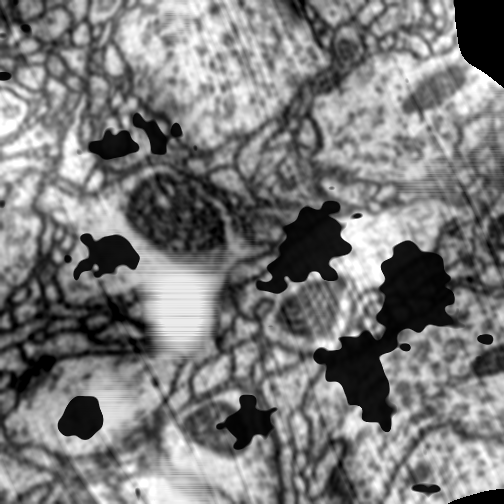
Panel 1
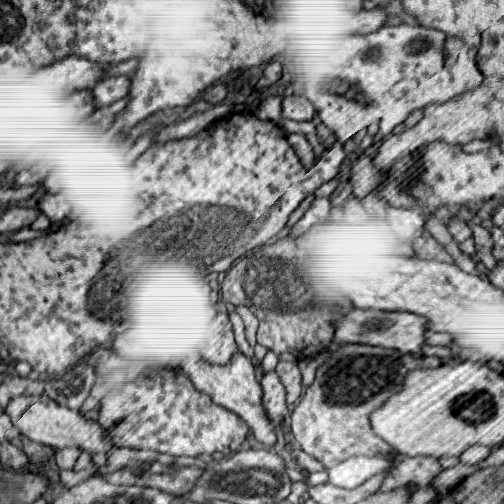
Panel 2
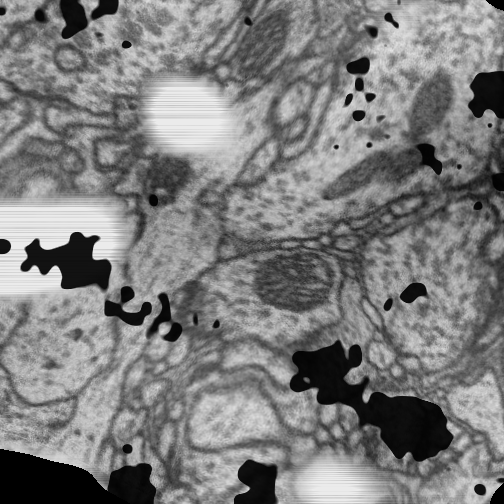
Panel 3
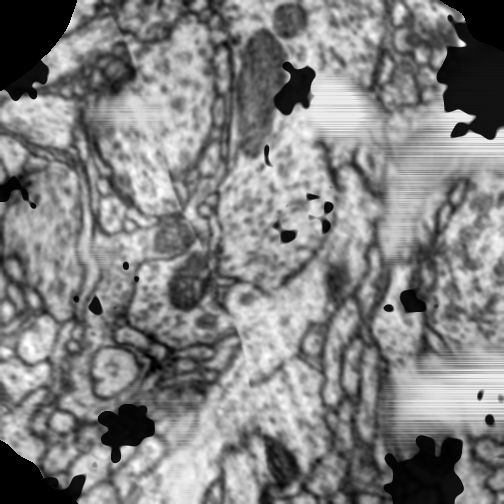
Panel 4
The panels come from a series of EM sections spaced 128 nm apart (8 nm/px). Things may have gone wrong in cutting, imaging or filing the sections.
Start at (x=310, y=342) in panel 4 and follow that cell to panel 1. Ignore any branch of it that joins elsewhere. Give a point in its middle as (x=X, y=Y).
(x=241, y=328)

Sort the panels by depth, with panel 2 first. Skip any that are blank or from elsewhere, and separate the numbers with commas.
2, 4, 3, 1

